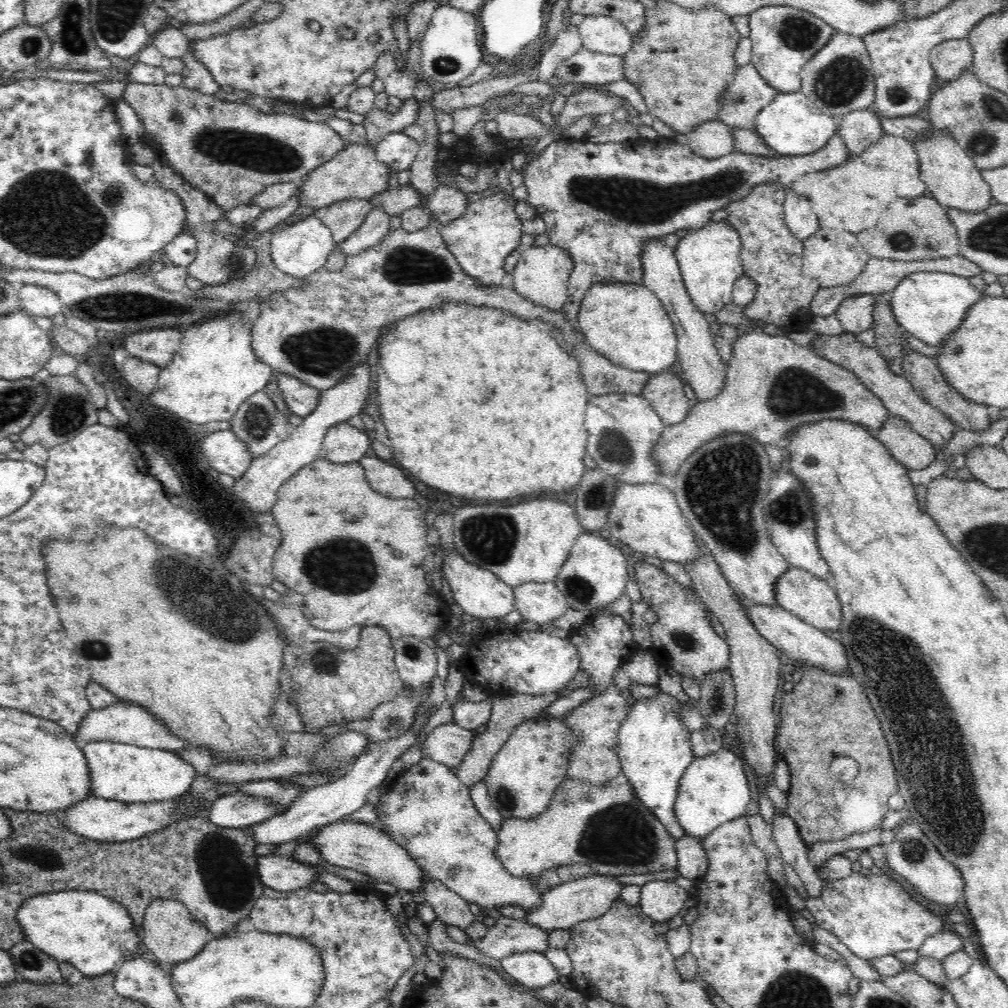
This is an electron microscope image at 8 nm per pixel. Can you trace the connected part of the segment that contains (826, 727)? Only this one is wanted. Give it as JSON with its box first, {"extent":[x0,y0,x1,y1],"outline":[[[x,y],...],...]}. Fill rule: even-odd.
{"extent":[776,665,898,846],"outline":[[[806,665],[801,673],[800,682],[785,693],[781,700],[776,750],[784,754],[783,758],[791,772],[791,787],[787,790],[787,814],[796,821],[803,841],[814,846],[818,842],[838,842],[851,834],[878,828],[889,809],[888,797],[898,793],[898,783],[880,722],[864,690],[850,671],[846,674],[832,674],[817,666]],[[838,756],[849,756],[859,764],[858,774],[849,783],[832,780],[830,764]]]}

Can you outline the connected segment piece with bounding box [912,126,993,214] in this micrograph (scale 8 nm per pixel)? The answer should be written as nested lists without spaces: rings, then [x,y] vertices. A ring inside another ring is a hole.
[[[934,126],[922,138],[912,141],[919,157],[920,176],[932,196],[947,208],[966,210],[978,214],[990,206],[992,193],[969,154],[945,131]]]

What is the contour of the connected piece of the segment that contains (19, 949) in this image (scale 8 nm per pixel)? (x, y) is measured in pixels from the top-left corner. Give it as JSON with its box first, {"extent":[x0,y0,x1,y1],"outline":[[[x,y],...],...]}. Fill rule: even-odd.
{"extent":[9,941,64,984],"outline":[[[22,941],[9,950],[18,980],[37,984],[64,984],[64,976],[56,959],[43,953],[30,941]]]}

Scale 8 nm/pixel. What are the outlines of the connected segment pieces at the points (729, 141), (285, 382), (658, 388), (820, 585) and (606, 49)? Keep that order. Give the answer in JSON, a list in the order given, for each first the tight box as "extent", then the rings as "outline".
[{"extent":[685,119,735,158],"outline":[[[717,119],[703,122],[686,135],[685,144],[702,158],[722,158],[735,150],[731,128]]]},{"extent":[274,372,320,418],"outline":[[[274,372],[274,376],[289,412],[304,418],[318,406],[320,391],[316,388],[288,374]]]},{"extent":[641,370,692,427],"outline":[[[674,370],[654,373],[641,394],[654,407],[666,427],[684,422],[692,408],[684,393],[686,387],[675,373]]]},{"extent":[776,567,841,631],"outline":[[[789,567],[776,582],[776,601],[778,606],[791,612],[809,625],[821,631],[838,631],[841,627],[841,602],[829,585],[831,580],[818,578],[804,569]]]},{"extent":[578,16,632,56],"outline":[[[584,16],[578,26],[583,46],[592,52],[624,56],[632,48],[632,34],[610,16]]]}]

